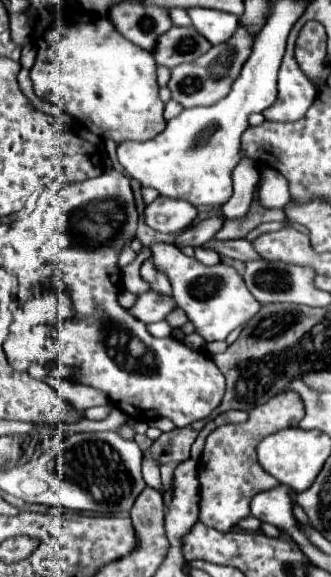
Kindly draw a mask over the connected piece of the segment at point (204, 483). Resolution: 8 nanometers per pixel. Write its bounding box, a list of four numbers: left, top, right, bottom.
[198,392,304,532]

